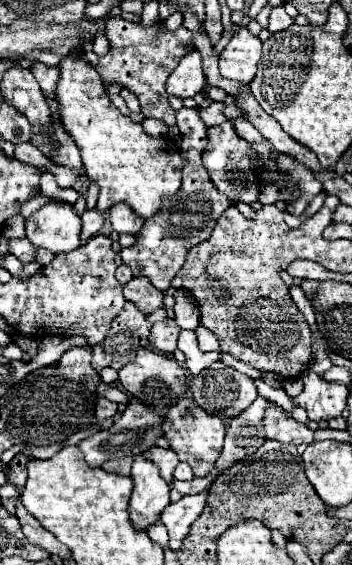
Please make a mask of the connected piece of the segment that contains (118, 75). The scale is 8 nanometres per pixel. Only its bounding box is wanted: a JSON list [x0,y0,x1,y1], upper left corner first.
[95,17,191,127]

